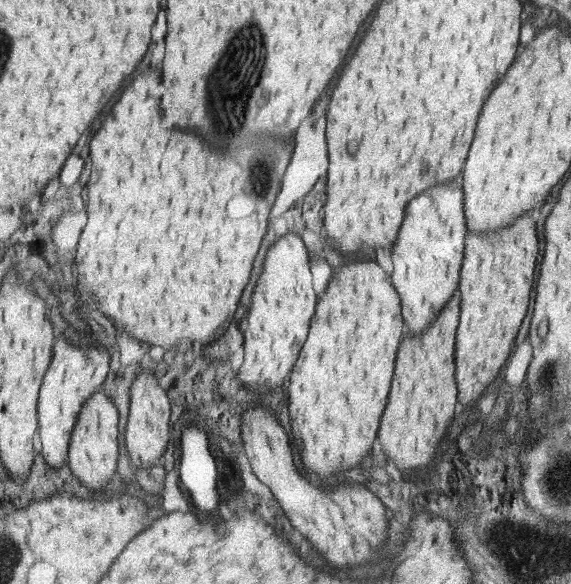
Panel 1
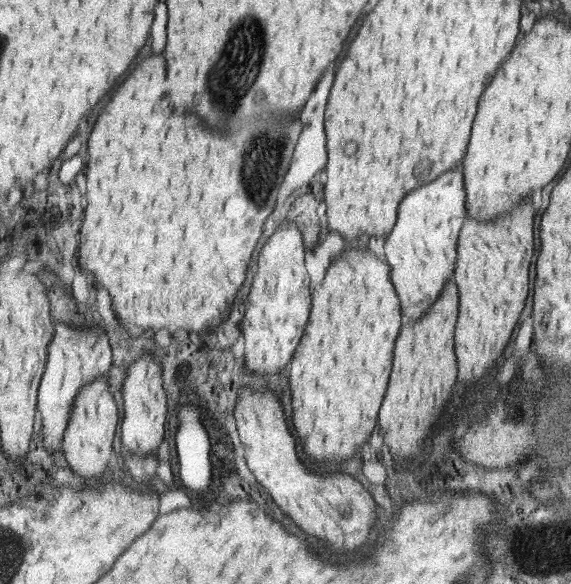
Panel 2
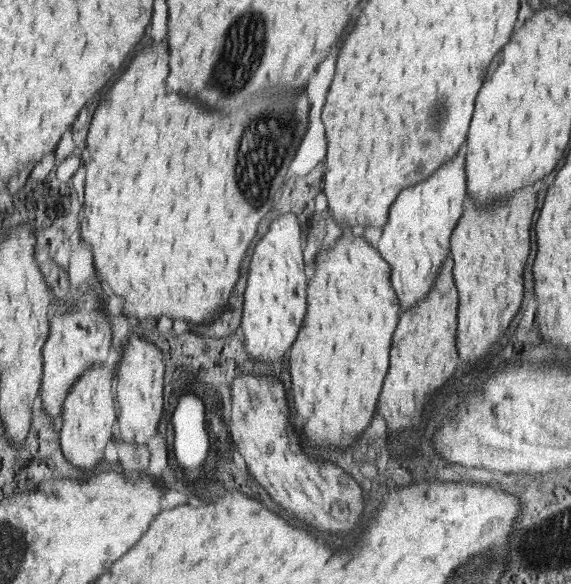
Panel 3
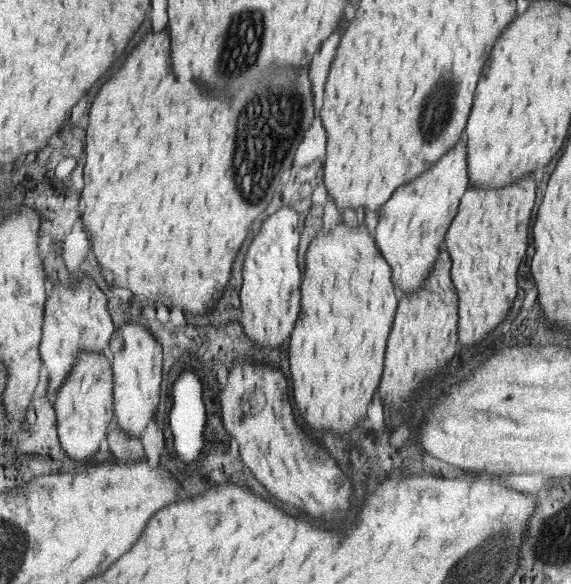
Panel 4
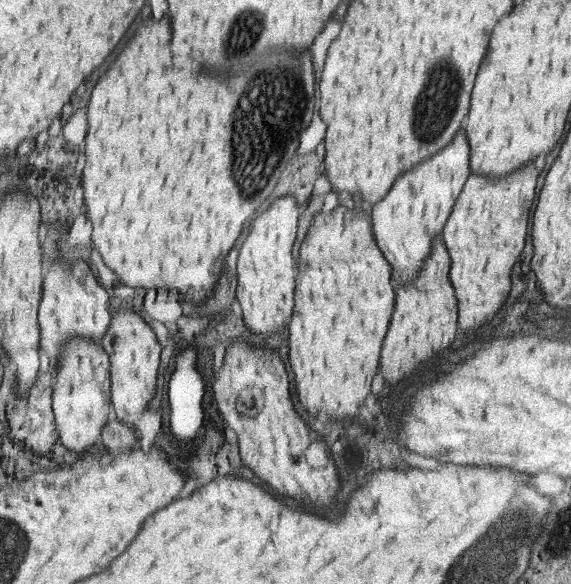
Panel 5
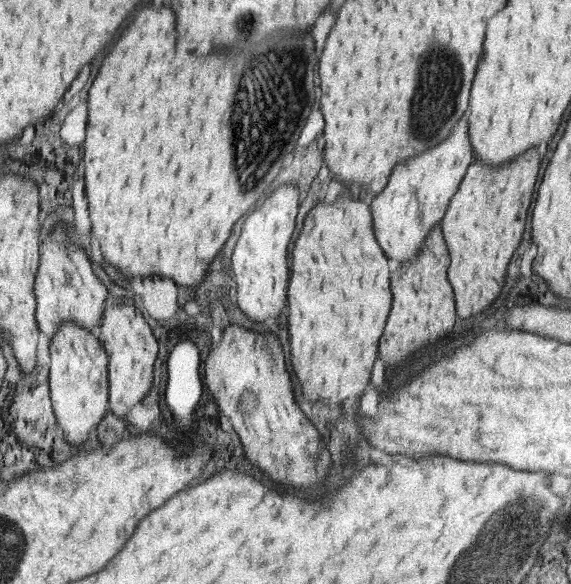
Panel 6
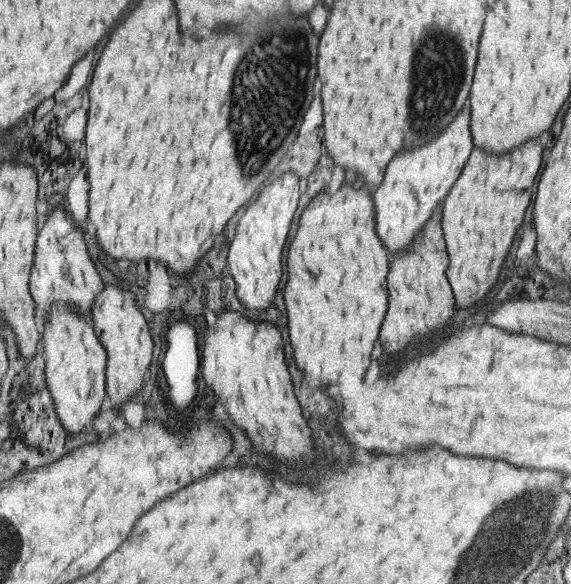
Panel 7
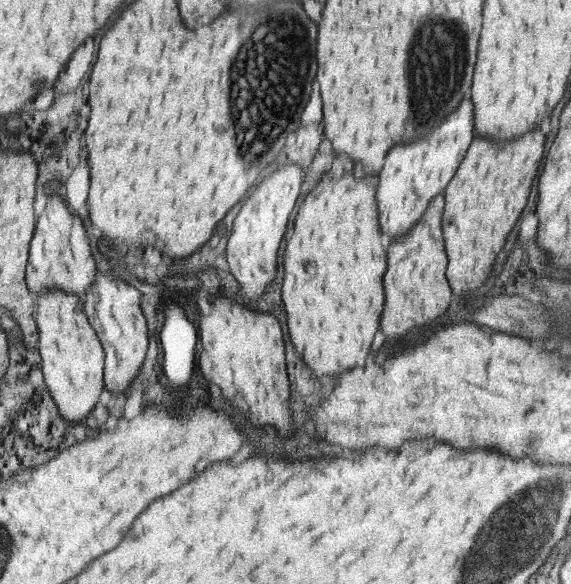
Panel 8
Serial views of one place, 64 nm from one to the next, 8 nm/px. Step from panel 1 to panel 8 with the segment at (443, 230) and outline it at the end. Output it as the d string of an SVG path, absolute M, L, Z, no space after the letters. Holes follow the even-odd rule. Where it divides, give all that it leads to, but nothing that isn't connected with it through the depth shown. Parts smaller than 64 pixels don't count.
M470 97L464 101L430 135L389 150L387 161L376 181L376 199L379 207L379 227L388 240L405 236L423 218L432 199L444 194L455 178L460 163L467 156L475 137L475 109Z

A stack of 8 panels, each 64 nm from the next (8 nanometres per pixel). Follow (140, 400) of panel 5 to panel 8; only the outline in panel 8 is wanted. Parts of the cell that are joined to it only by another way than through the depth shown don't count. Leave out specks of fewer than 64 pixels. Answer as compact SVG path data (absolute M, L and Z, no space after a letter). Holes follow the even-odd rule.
M114 274L96 275L95 284L84 296L83 311L98 332L107 352L106 383L112 392L124 392L138 376L148 352L148 328L140 310L140 292Z

